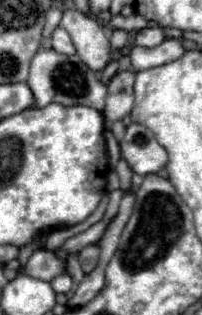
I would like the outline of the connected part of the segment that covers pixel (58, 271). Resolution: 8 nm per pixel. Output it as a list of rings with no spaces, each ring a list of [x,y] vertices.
[[[37,249],[25,269],[23,269],[27,275],[35,277],[35,279],[41,279],[41,281],[51,281],[63,273],[67,273],[67,263],[63,259],[59,259],[53,251],[47,251],[47,249]]]

